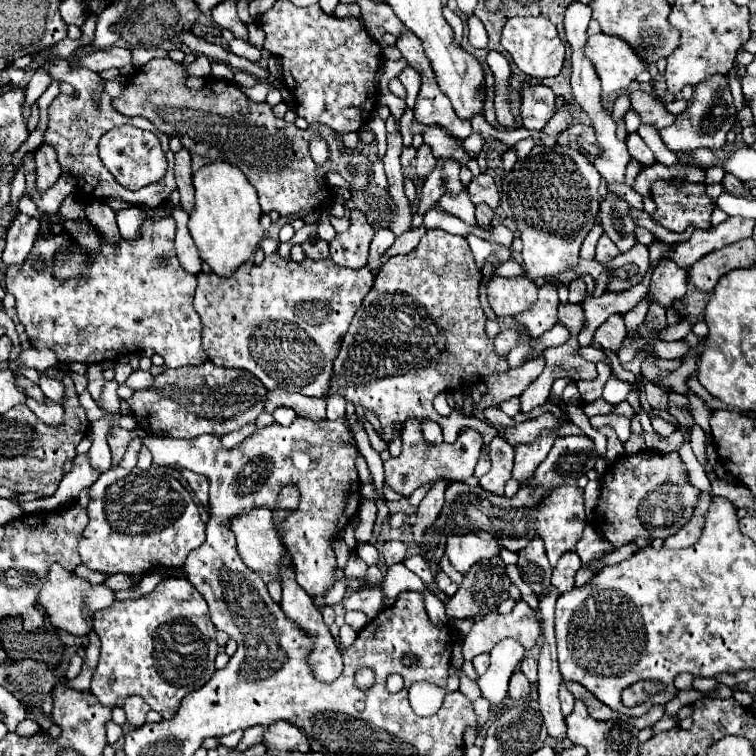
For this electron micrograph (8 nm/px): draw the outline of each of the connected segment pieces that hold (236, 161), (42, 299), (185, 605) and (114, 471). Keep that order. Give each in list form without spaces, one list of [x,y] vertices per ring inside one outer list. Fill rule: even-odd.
[[[169,57],[151,59],[127,77],[127,87],[121,97],[113,99],[113,107],[127,117],[145,117],[161,133],[179,137],[183,147],[191,153],[193,173],[203,165],[201,161],[215,159],[239,167],[257,189],[263,213],[275,209],[279,215],[293,215],[329,207],[333,203],[331,187],[325,181],[329,171],[337,171],[351,187],[371,179],[369,159],[361,153],[345,151],[341,147],[341,137],[335,131],[329,131],[329,161],[317,165],[309,155],[309,133],[313,133],[313,129],[301,131],[285,119],[277,119],[267,103],[249,101],[233,83],[213,79],[207,81],[201,91],[193,91],[185,87],[185,81],[187,75],[181,63],[175,63]]]
[[[143,219],[143,225],[139,229],[139,235],[129,241],[129,239],[121,239],[119,243],[103,243],[103,247],[99,249],[99,253],[87,253],[87,269],[83,273],[81,279],[65,279],[65,281],[59,281],[55,275],[53,275],[53,261],[55,261],[55,255],[59,251],[65,251],[69,247],[75,245],[75,237],[69,233],[69,231],[61,231],[61,233],[55,233],[55,235],[49,235],[49,237],[41,237],[37,235],[37,243],[33,245],[31,249],[31,259],[25,261],[25,265],[21,265],[21,269],[7,269],[7,283],[5,283],[5,289],[7,293],[11,293],[15,299],[17,299],[17,315],[19,315],[19,321],[25,325],[25,331],[29,335],[29,341],[35,349],[53,349],[59,357],[59,363],[103,363],[103,361],[117,361],[121,357],[127,357],[131,353],[139,353],[143,349],[153,349],[157,355],[161,355],[165,359],[165,367],[185,367],[185,365],[201,365],[207,361],[203,349],[201,349],[201,321],[193,309],[193,293],[195,293],[195,285],[197,285],[197,277],[187,273],[181,265],[179,265],[179,259],[177,255],[169,255],[167,249],[175,249],[173,247],[173,241],[175,241],[175,221],[173,219],[163,219],[163,221],[155,221],[155,219]],[[35,255],[41,255],[45,259],[45,269],[43,271],[35,271],[33,269],[33,259]],[[161,259],[167,259],[167,263],[163,265]]]
[[[163,579],[149,595],[133,601],[115,601],[111,607],[95,613],[93,621],[95,633],[101,639],[101,655],[91,681],[91,693],[103,705],[121,707],[129,695],[139,695],[153,711],[161,713],[163,719],[173,719],[181,705],[179,701],[187,693],[203,687],[215,673],[213,663],[219,649],[215,641],[215,625],[211,623],[205,599],[187,579]]]
[[[151,465],[147,471],[111,467],[89,487],[89,523],[79,541],[81,563],[89,569],[97,569],[109,575],[129,573],[139,577],[151,567],[183,567],[191,549],[205,541],[205,523],[199,517],[197,505],[189,491],[159,465]]]

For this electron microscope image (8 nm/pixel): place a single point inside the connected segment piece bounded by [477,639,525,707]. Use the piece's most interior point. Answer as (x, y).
(504, 659)

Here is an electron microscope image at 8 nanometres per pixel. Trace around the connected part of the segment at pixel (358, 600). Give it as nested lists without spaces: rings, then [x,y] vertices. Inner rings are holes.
[[[381,585],[360,589],[343,601],[347,611],[363,611],[369,619],[373,619],[383,609],[383,593]]]

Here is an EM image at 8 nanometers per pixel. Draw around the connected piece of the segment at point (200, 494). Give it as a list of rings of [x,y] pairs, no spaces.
[[[177,469],[189,483],[189,487],[195,491],[197,499],[201,501],[201,505],[205,509],[209,509],[209,481],[205,475],[197,475],[193,471],[187,471],[187,469]]]

